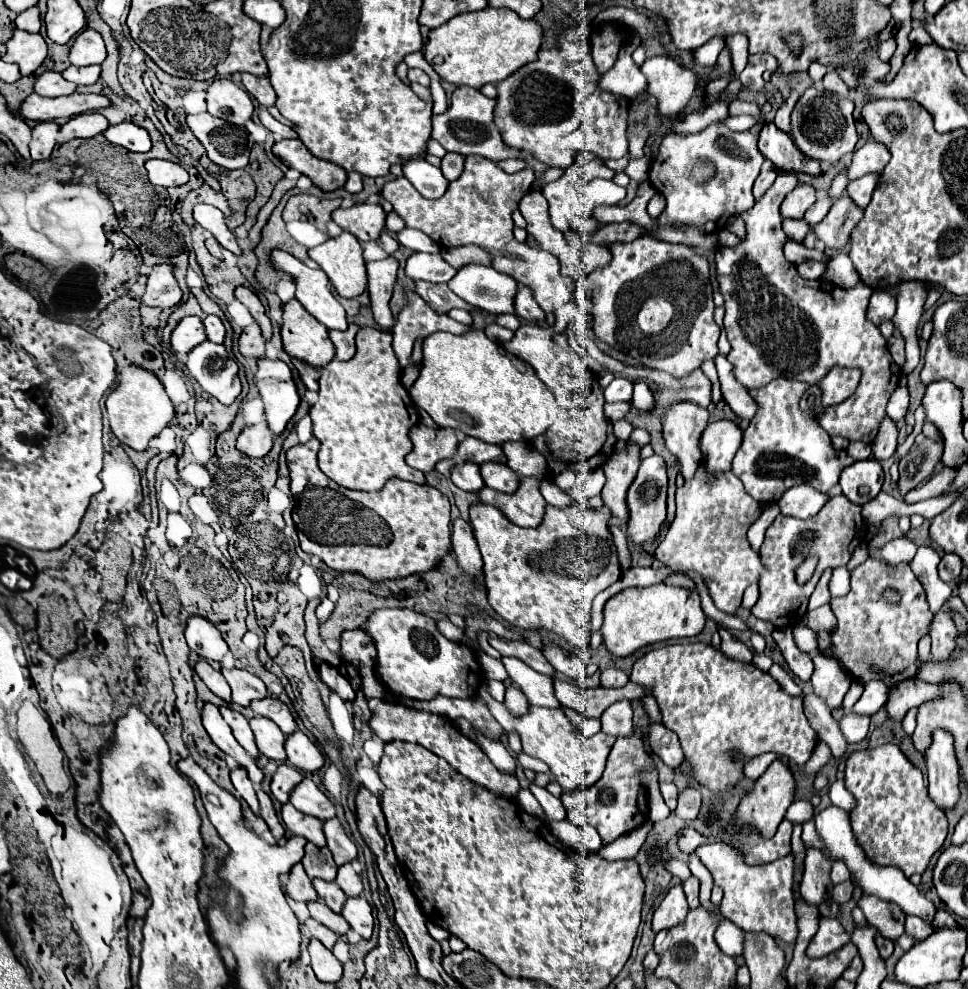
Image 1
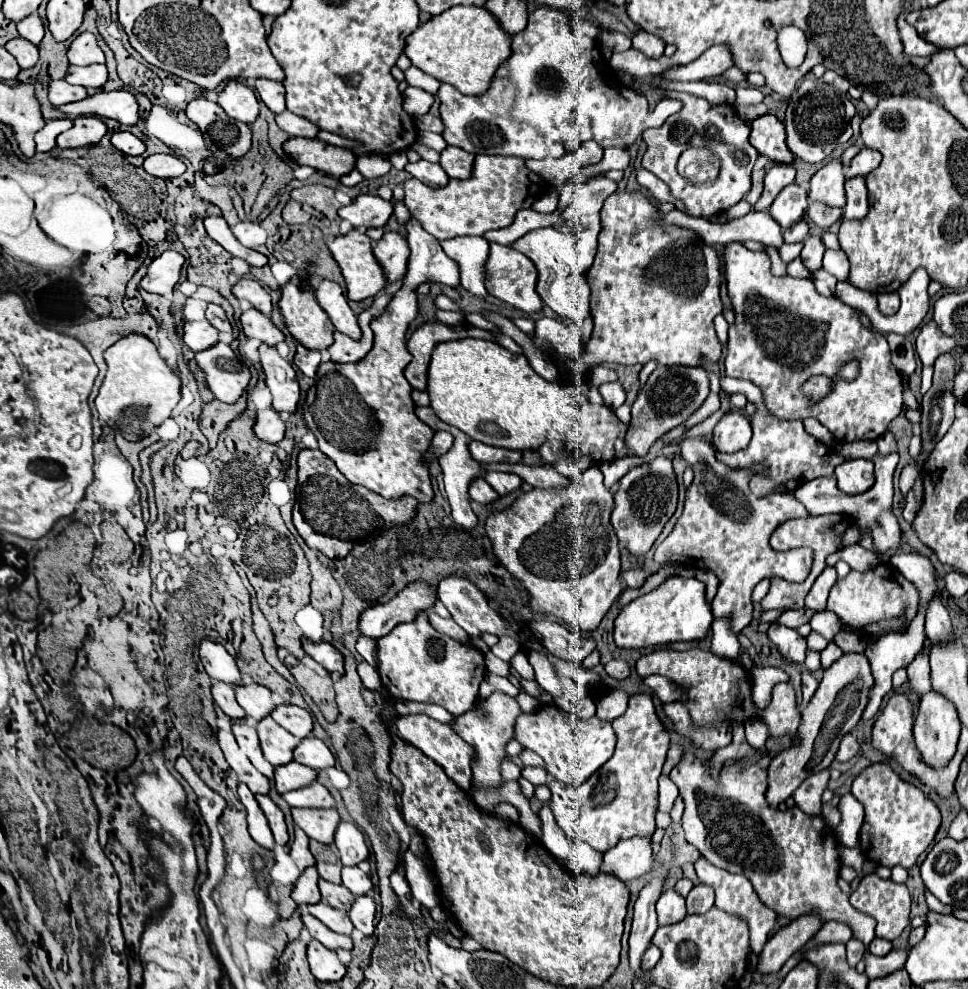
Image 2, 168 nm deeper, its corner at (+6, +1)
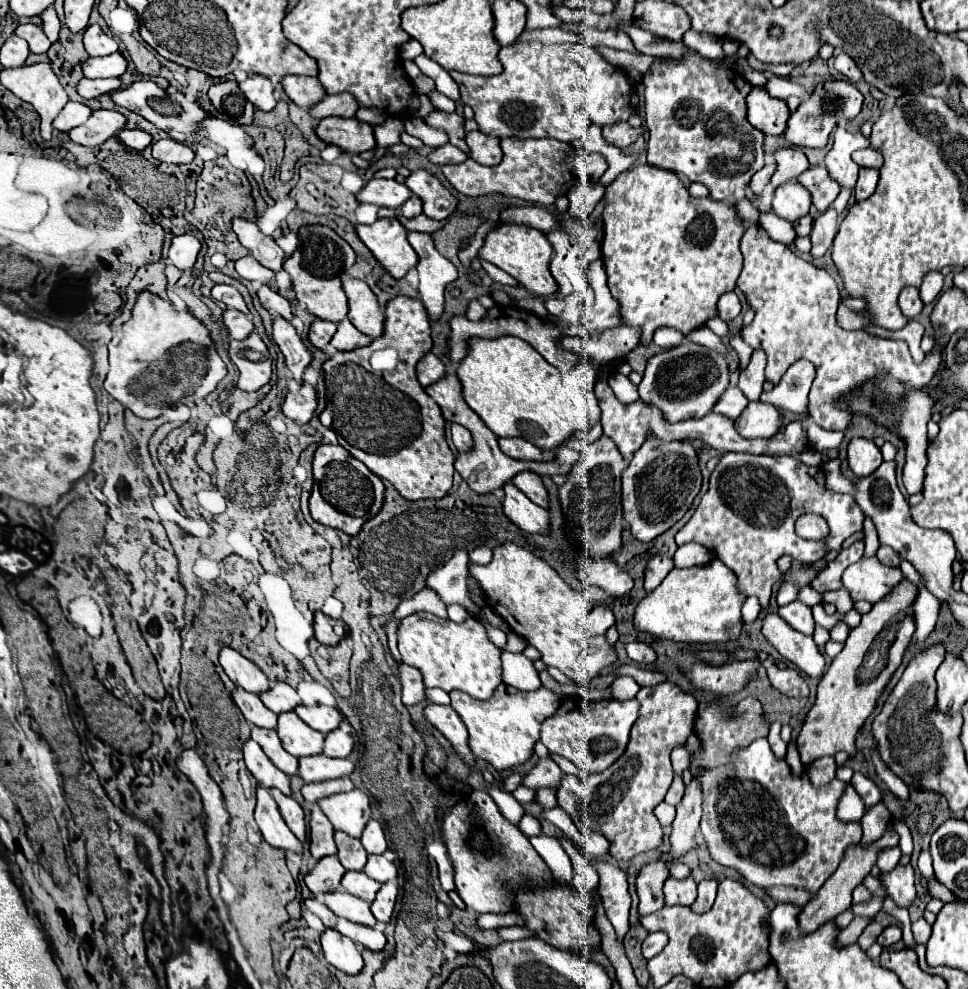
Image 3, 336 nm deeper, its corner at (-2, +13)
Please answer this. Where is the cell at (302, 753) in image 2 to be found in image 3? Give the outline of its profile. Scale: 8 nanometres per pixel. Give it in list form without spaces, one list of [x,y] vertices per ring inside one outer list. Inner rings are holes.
[[[339,729],[329,731],[325,735],[325,745],[323,745],[323,753],[327,757],[349,757],[349,753],[353,751],[355,739]]]

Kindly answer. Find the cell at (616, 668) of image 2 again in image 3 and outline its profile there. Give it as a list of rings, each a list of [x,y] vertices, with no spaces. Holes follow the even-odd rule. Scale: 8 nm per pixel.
[[[641,641],[627,643],[625,649],[627,649],[629,659],[635,661],[635,663],[639,663],[639,665],[651,665],[655,661],[655,651],[649,645],[641,643]]]

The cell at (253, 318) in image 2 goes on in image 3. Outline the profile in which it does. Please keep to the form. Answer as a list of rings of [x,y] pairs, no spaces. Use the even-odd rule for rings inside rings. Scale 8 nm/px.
[[[265,285],[257,291],[257,297],[259,297],[261,305],[263,305],[271,315],[281,315],[283,319],[291,321],[291,317],[293,317],[293,313],[291,313],[291,303],[289,303],[285,297],[281,297],[279,293],[271,291],[271,289],[265,287]]]

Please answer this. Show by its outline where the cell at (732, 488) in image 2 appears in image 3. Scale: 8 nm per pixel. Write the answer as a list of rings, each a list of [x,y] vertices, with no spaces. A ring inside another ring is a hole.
[[[727,451],[719,457],[719,463],[709,477],[709,491],[701,497],[701,503],[695,509],[693,517],[675,535],[675,541],[677,541],[677,545],[685,545],[685,543],[693,541],[693,543],[707,547],[709,551],[715,551],[715,555],[735,573],[739,591],[743,595],[759,597],[759,603],[765,609],[771,599],[771,587],[779,579],[775,561],[781,555],[791,555],[793,559],[801,561],[801,563],[815,563],[817,559],[821,559],[825,555],[825,551],[833,551],[833,549],[839,551],[847,537],[863,531],[865,515],[857,507],[855,499],[851,495],[825,491],[823,483],[825,481],[823,481],[821,467],[807,467],[805,463],[801,463],[799,459],[795,459],[791,455],[777,457],[777,455],[753,455],[753,453],[729,453]],[[801,513],[819,513],[827,519],[829,539],[825,539],[825,543],[813,543],[813,541],[797,537],[793,525],[795,525],[797,515],[801,515]]]

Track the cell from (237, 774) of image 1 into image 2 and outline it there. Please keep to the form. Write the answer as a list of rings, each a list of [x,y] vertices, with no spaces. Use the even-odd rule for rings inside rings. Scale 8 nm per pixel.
[[[245,783],[239,785],[239,799],[247,809],[247,825],[249,825],[249,835],[255,839],[257,845],[261,845],[263,849],[273,849],[275,847],[275,839],[271,835],[269,823],[265,819],[265,813],[261,811],[259,803],[255,801],[255,795],[249,791],[249,787]]]

